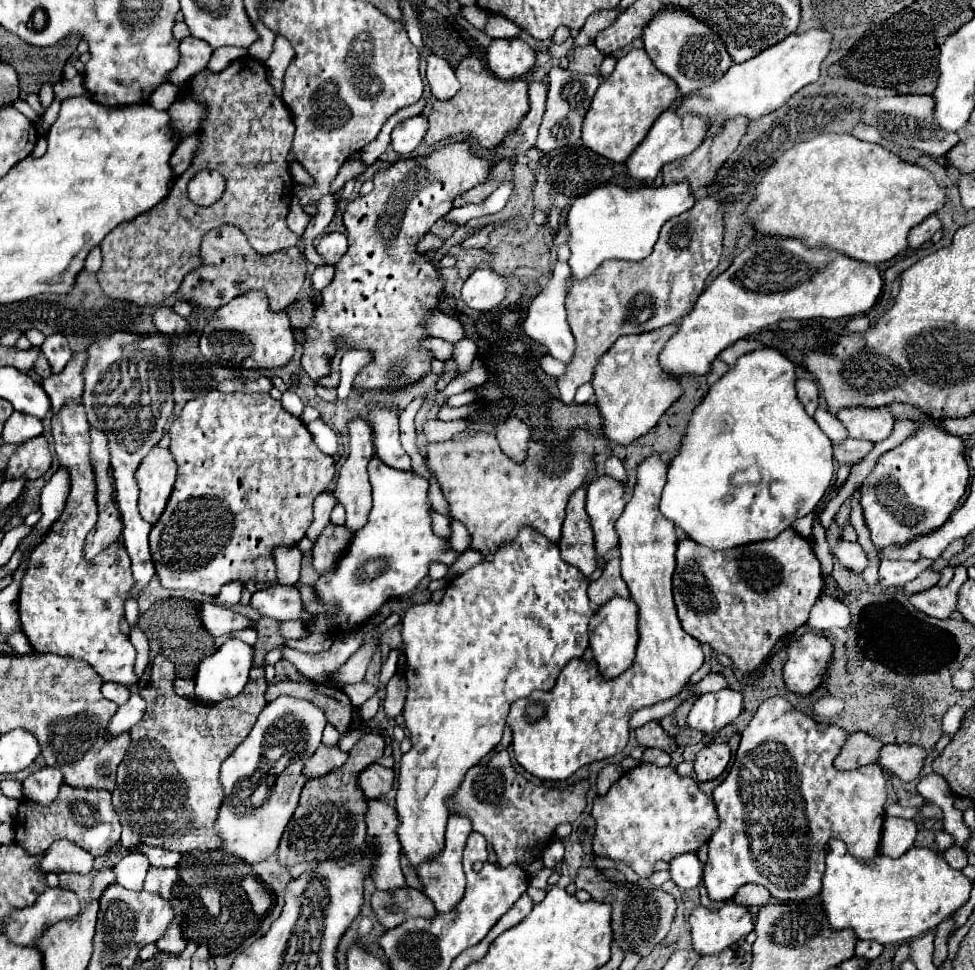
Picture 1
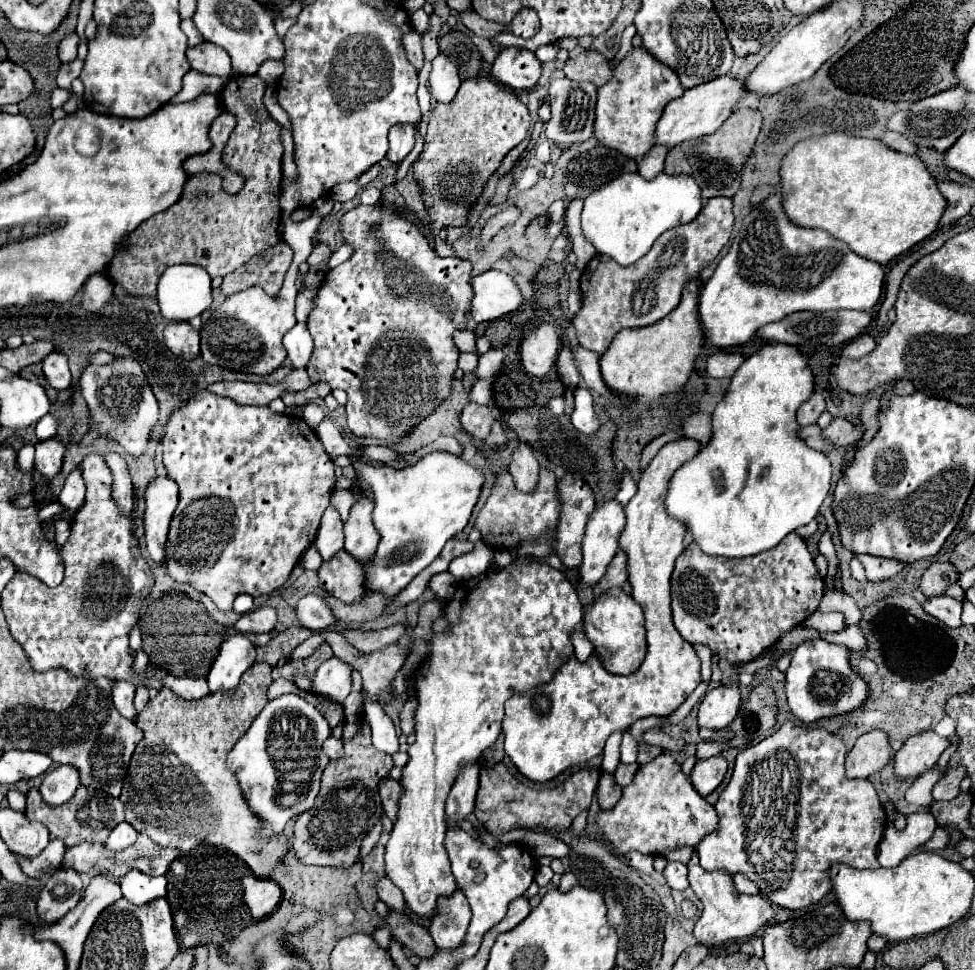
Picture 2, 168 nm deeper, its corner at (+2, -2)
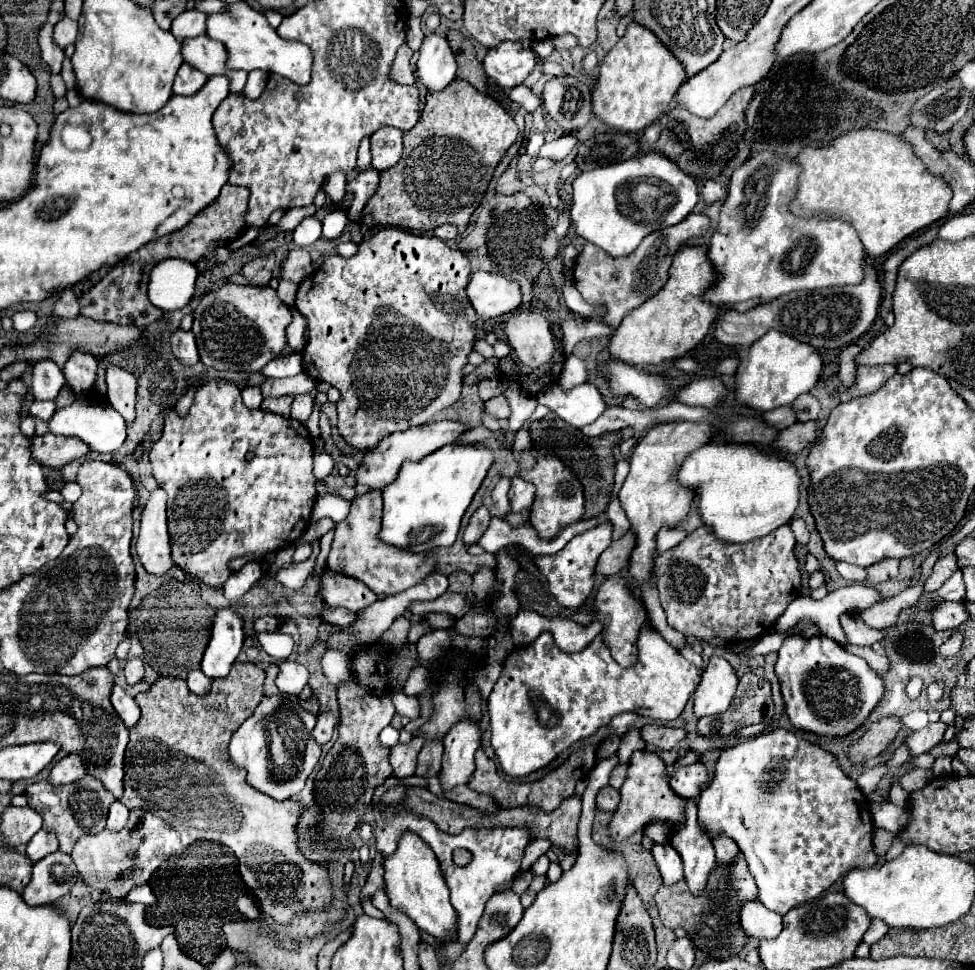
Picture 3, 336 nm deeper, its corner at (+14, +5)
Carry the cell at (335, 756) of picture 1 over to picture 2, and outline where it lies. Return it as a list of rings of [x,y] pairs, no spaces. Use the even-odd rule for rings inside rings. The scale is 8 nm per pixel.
[[[329,737],[325,743],[323,743],[323,751],[325,755],[331,759],[331,761],[337,761],[337,759],[343,759],[343,741],[341,739],[335,739],[335,737]]]

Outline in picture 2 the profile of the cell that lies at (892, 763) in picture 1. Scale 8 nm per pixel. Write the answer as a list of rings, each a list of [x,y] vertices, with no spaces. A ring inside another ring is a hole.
[[[923,731],[909,737],[893,757],[895,775],[899,779],[917,779],[937,763],[947,745],[949,741],[939,737],[935,731]]]

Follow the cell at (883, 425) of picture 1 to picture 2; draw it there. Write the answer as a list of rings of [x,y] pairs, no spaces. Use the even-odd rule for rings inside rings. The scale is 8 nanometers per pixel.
[[[837,417],[831,421],[831,425],[827,429],[823,429],[823,435],[839,447],[851,447],[865,435],[865,431],[867,431],[865,425],[857,425],[843,417]]]

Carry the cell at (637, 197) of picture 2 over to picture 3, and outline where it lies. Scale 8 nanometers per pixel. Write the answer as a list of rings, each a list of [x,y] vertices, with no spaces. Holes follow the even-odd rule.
[[[649,150],[625,162],[581,172],[573,180],[573,206],[569,214],[581,238],[597,244],[609,256],[621,258],[629,256],[647,234],[685,220],[697,200],[697,182],[685,176],[667,156]]]

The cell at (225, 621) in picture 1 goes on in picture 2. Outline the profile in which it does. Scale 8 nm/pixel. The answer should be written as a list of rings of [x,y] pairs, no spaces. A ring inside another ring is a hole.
[[[261,607],[241,615],[241,619],[233,625],[239,633],[271,633],[277,621],[277,613],[273,607]]]

